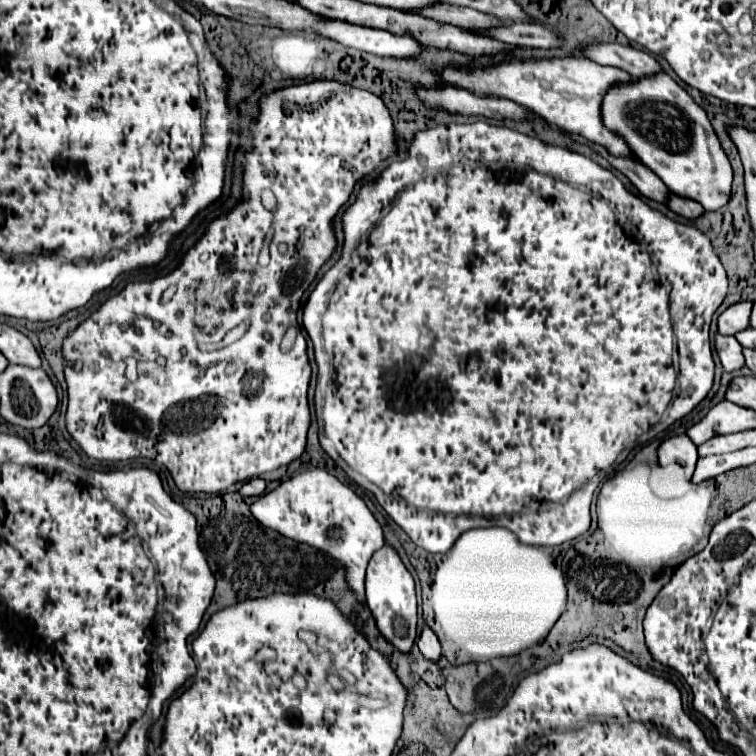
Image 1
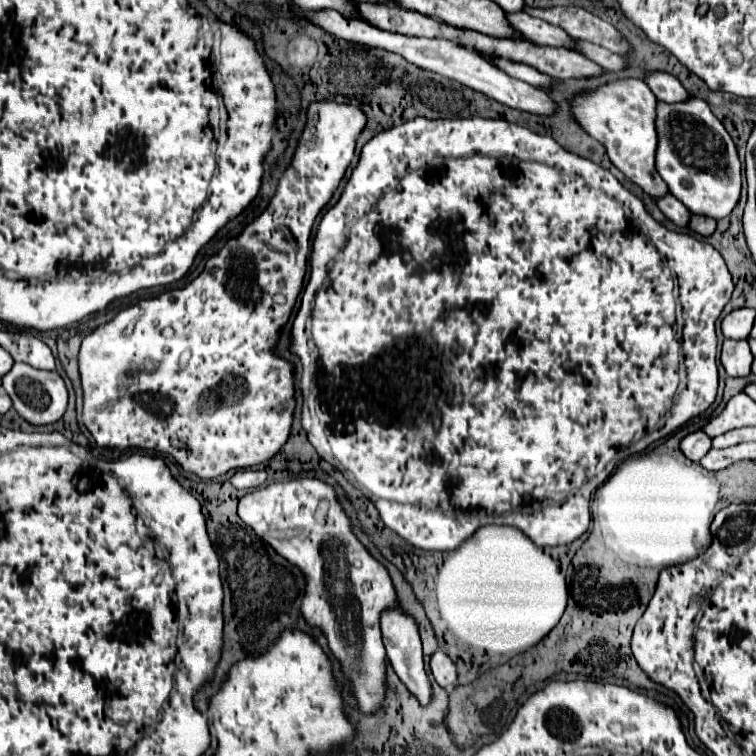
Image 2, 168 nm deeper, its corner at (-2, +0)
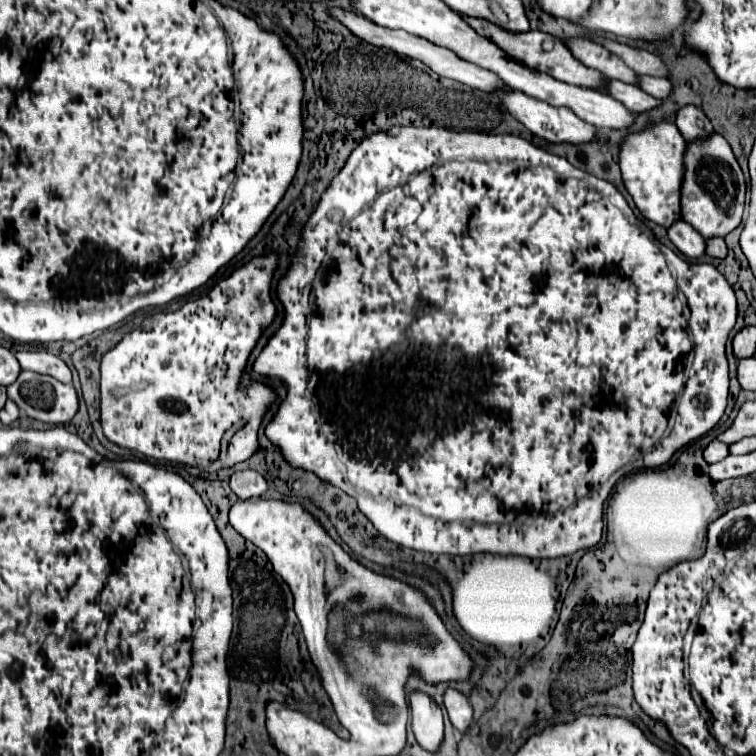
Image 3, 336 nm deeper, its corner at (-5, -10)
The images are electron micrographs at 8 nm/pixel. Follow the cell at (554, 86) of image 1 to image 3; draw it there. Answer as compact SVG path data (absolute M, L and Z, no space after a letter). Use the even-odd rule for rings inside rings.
M659 122L639 134L631 134L621 146L619 164L621 164L627 192L631 194L643 218L663 228L671 228L671 224L681 218L679 190L683 184L683 150L685 148L687 148L685 138L679 134L677 126L671 122Z

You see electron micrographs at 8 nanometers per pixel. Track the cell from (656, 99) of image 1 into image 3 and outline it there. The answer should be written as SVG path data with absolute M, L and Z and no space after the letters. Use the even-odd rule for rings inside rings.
M719 134L701 142L689 142L685 152L685 176L681 188L681 216L705 240L727 236L741 224L745 208L745 178L731 146Z

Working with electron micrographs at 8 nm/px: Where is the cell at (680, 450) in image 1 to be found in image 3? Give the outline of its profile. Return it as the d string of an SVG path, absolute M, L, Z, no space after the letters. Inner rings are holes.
M713 440L705 452L703 452L703 458L709 462L709 464L715 464L715 462L721 462L723 458L729 456L729 444L725 442L719 442L719 440Z

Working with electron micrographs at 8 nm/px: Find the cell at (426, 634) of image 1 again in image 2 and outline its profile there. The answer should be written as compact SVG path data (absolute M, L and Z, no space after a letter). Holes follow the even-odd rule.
M436 650L430 658L430 668L432 668L432 674L436 678L436 682L446 688L446 690L452 690L456 684L458 684L458 678L456 678L456 666L454 662L450 660L448 654L444 654L442 650Z

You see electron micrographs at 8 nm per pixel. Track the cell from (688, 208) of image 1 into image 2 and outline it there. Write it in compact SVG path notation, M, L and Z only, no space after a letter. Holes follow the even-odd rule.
M690 214L690 224L688 226L702 236L710 236L716 230L716 220L712 220L708 216L700 216L700 214Z

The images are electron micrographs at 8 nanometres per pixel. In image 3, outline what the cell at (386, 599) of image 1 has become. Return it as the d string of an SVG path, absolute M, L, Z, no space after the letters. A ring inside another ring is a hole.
M413 692L409 702L413 712L411 728L417 744L431 754L437 752L443 742L443 714L439 706L423 692Z

